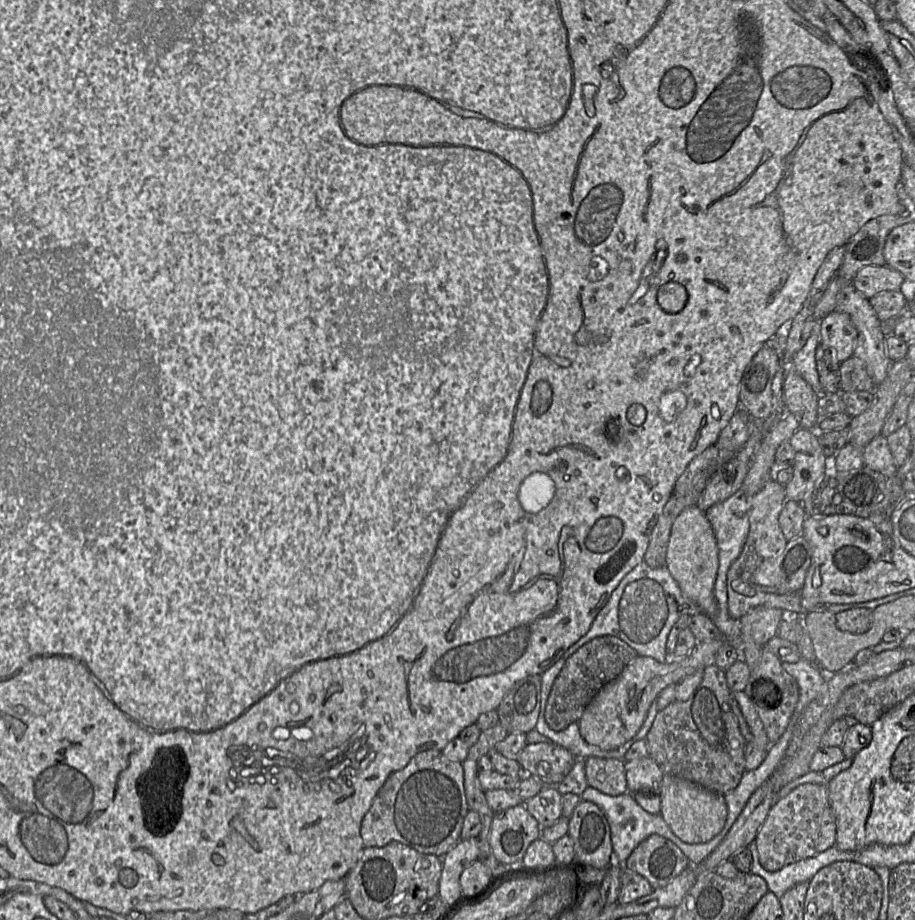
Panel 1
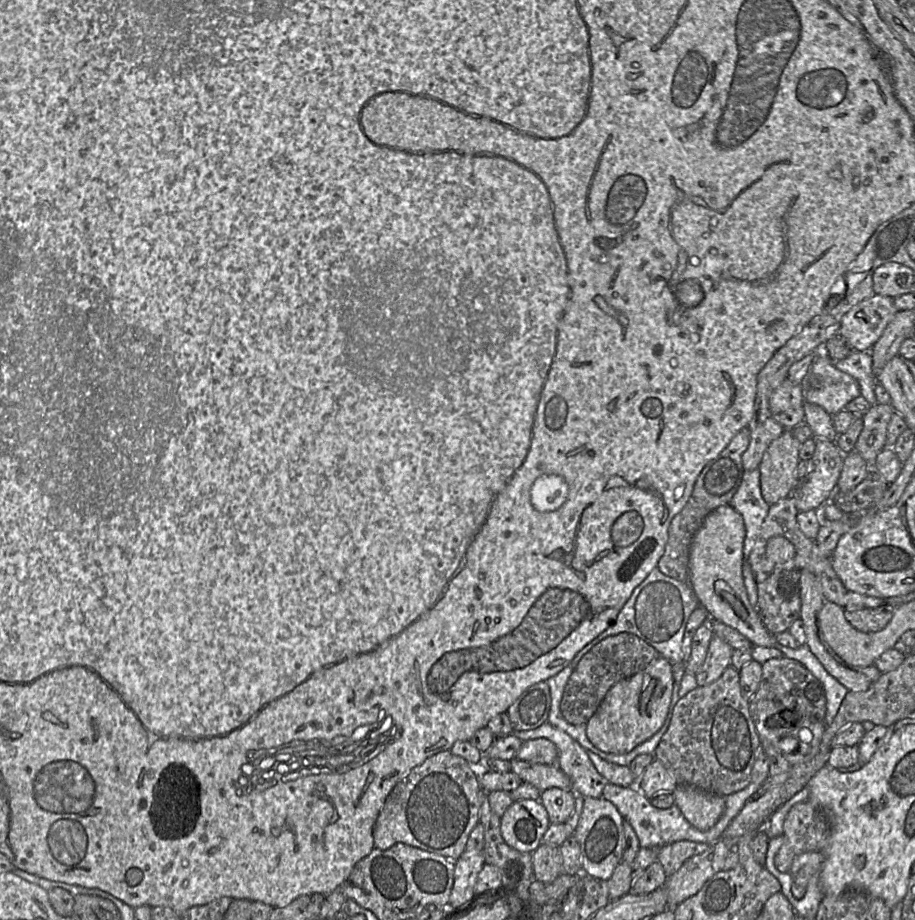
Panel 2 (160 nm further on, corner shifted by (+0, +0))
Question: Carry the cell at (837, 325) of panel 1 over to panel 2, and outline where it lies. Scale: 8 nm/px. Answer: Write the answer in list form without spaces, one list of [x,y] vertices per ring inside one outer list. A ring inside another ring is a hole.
[[[875,294],[851,308],[842,317],[838,329],[847,338],[852,350],[870,351],[897,312],[893,298]]]

